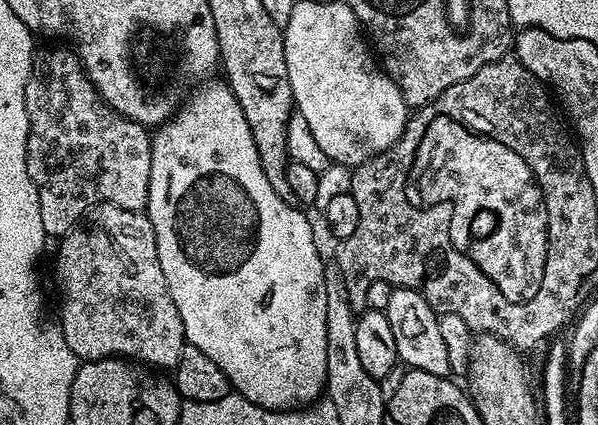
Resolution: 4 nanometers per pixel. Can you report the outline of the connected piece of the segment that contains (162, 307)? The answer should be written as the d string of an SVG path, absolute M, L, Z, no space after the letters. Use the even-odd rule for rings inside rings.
M101 203L59 243L59 334L77 360L123 357L152 369L175 368L186 342L184 326L158 265L156 234L147 214Z

